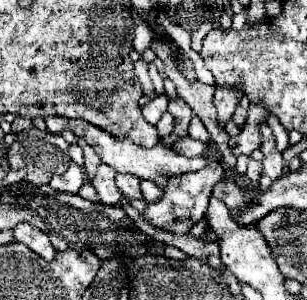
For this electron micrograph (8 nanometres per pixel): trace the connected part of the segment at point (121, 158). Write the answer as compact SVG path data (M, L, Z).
M67 120L67 128L69 128L75 136L83 138L83 140L99 154L99 158L103 160L103 164L115 168L117 172L131 172L131 174L135 174L135 176L139 176L139 178L153 180L153 182L155 182L157 186L161 186L161 188L165 186L165 182L167 182L169 176L185 174L185 172L191 170L191 168L201 168L201 166L205 166L205 158L191 158L191 160L189 160L189 158L185 158L185 156L173 152L171 148L163 146L161 142L155 144L153 148L143 148L143 146L131 142L129 138L113 136L113 134L109 134L107 130L99 128L99 126L93 126L93 124L89 124L89 126L85 124L85 126L83 126L81 120Z

